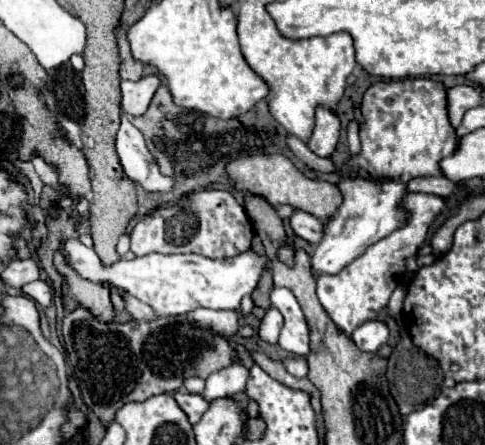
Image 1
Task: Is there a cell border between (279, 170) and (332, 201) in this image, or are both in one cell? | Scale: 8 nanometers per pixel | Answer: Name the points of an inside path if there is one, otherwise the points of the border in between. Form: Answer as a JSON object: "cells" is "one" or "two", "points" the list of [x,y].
{"cells":"one","points":[[304,188]]}

